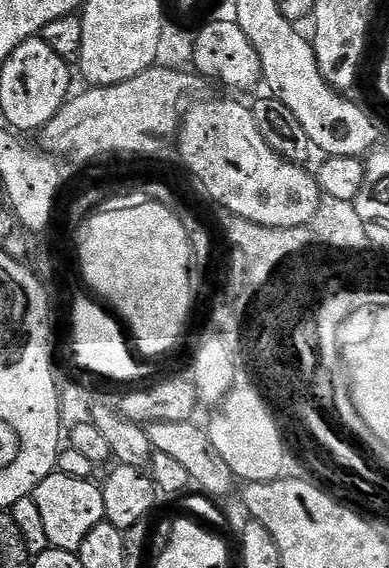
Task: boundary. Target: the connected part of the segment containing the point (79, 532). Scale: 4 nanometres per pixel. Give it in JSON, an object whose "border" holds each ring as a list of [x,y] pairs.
{"border":[[[60,473],[48,475],[38,485],[31,498],[39,505],[43,525],[47,529],[50,548],[76,552],[83,545],[83,537],[105,519],[105,506],[101,487],[93,479],[67,477]]]}

